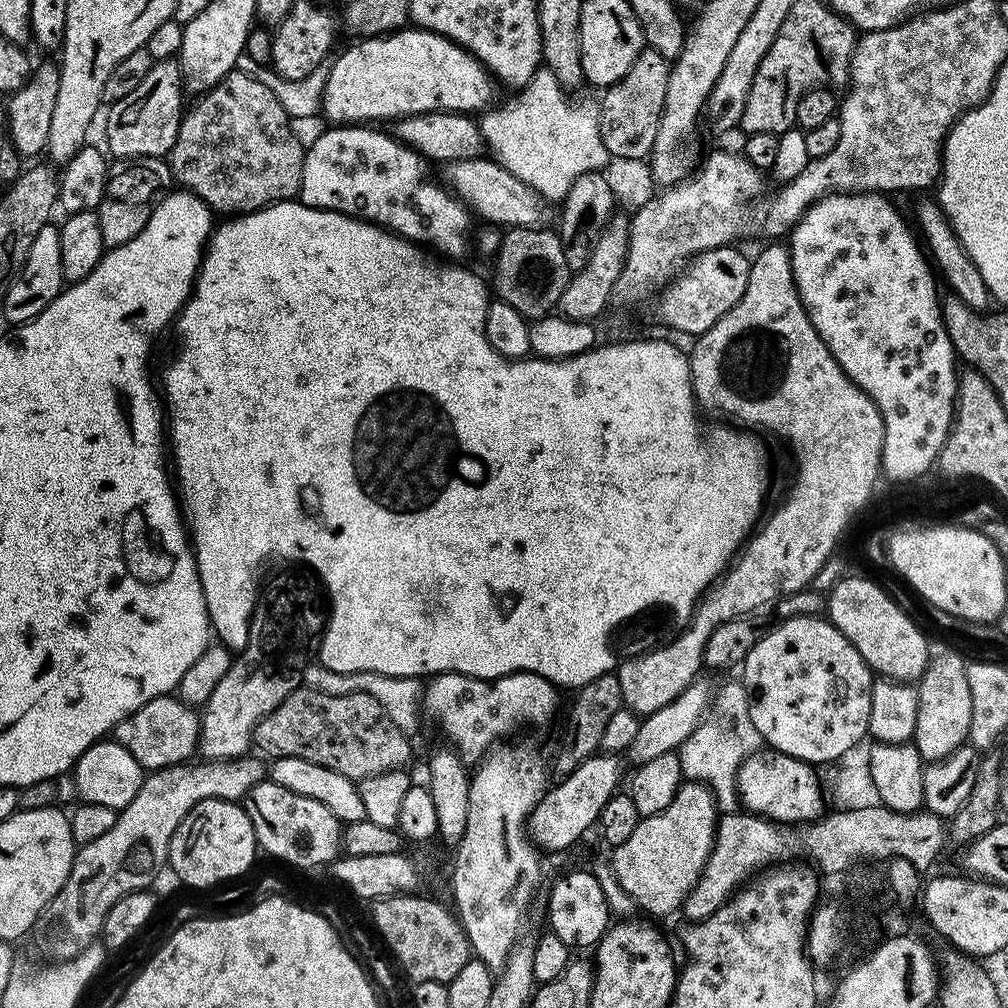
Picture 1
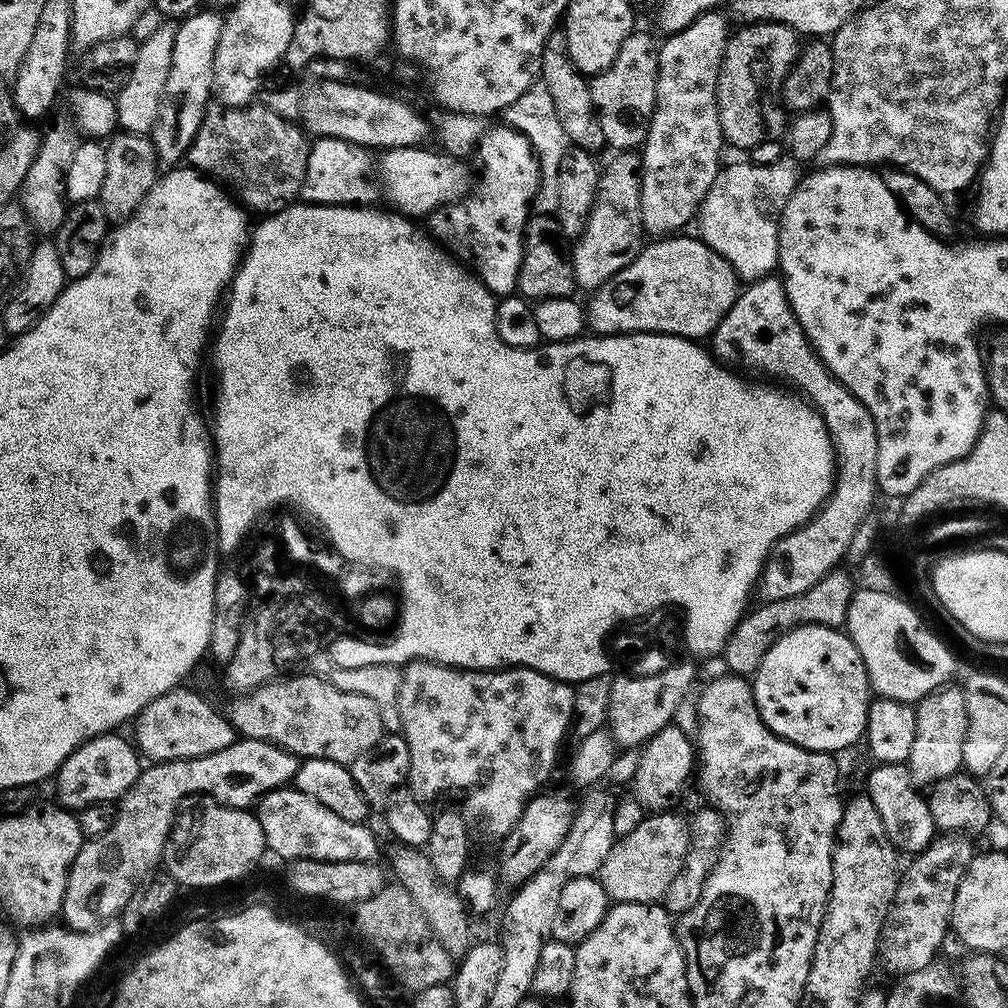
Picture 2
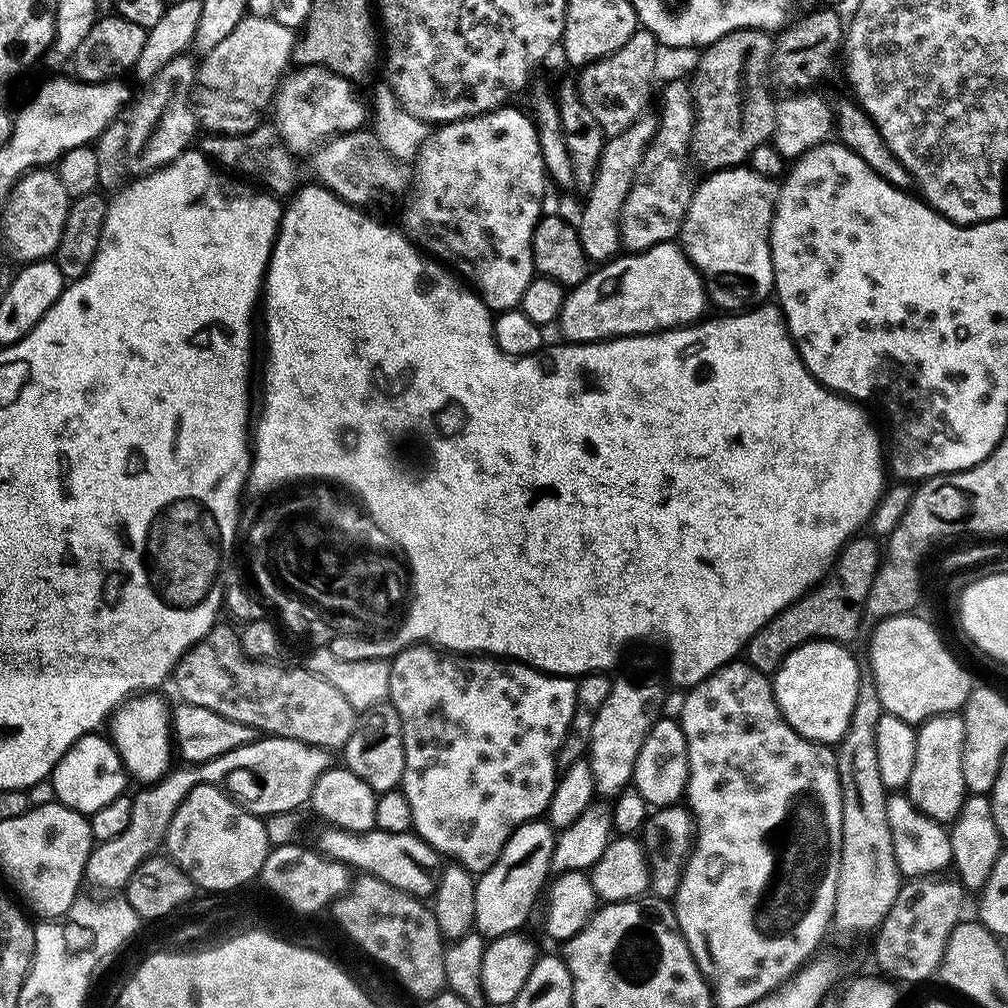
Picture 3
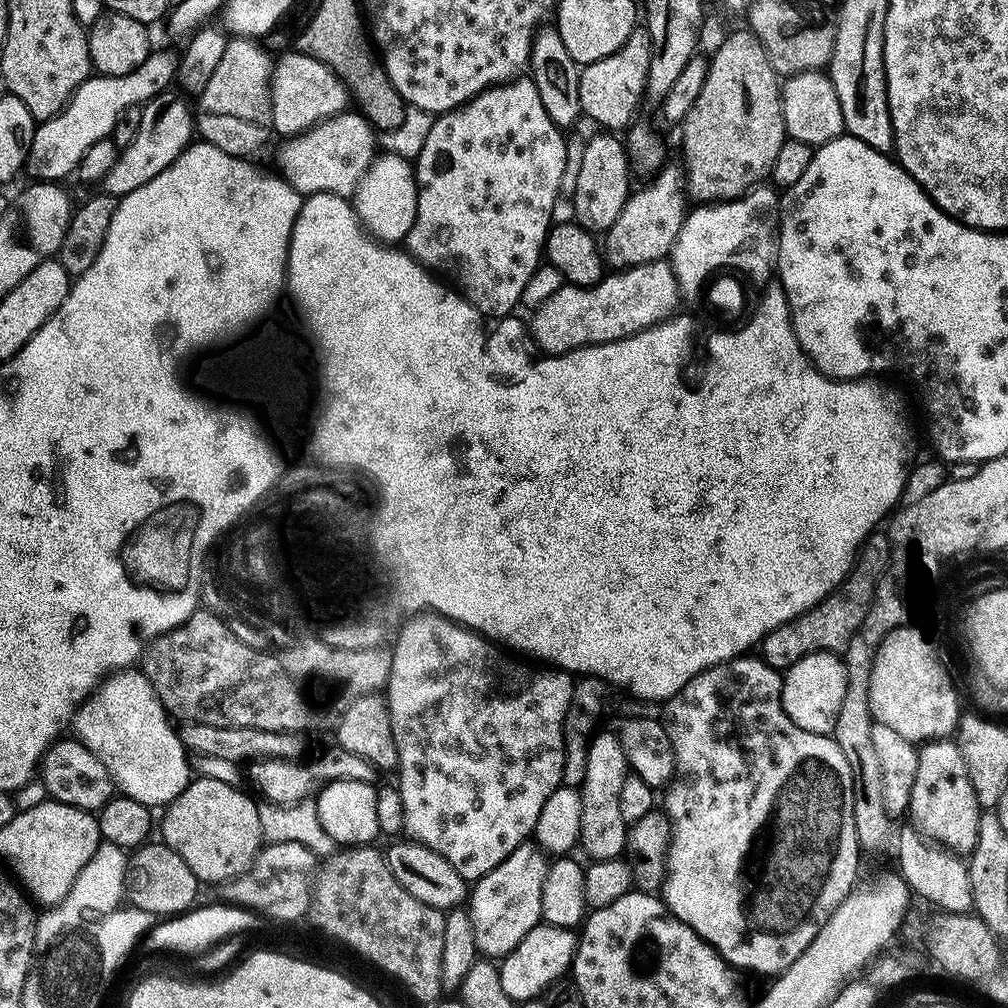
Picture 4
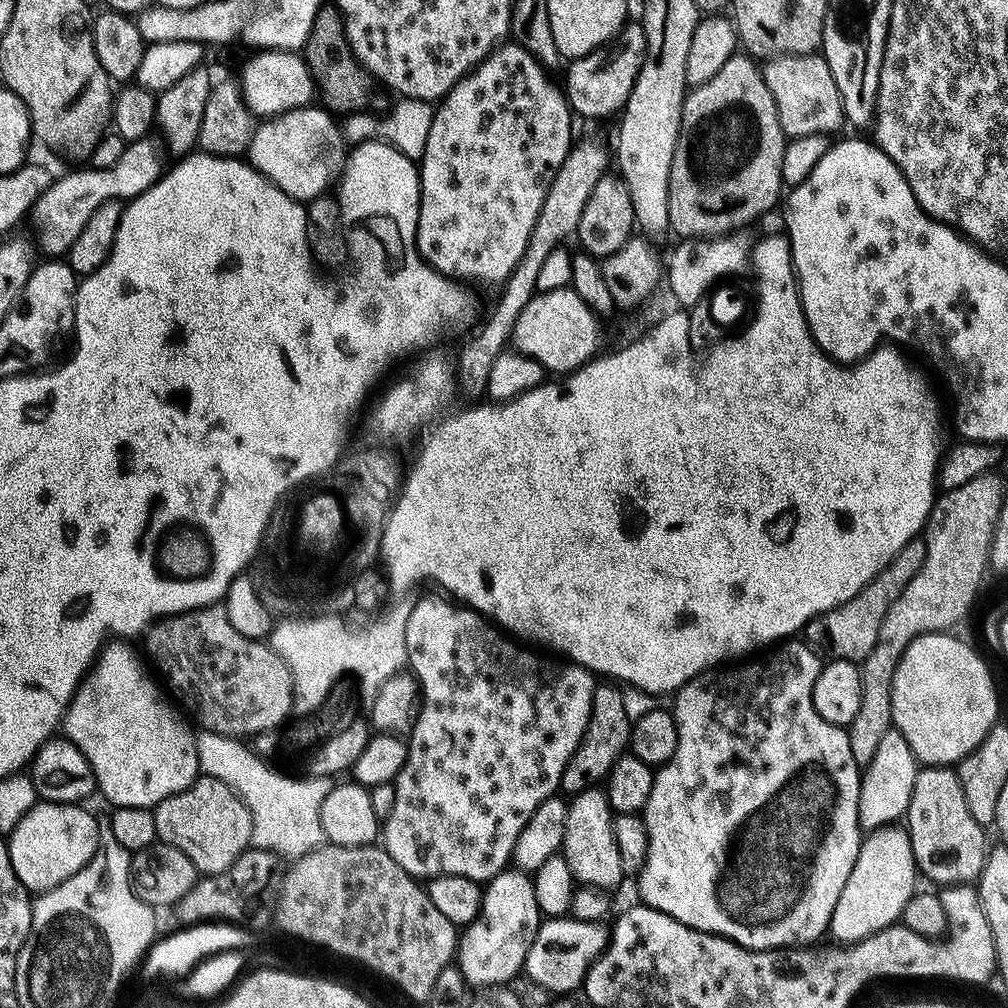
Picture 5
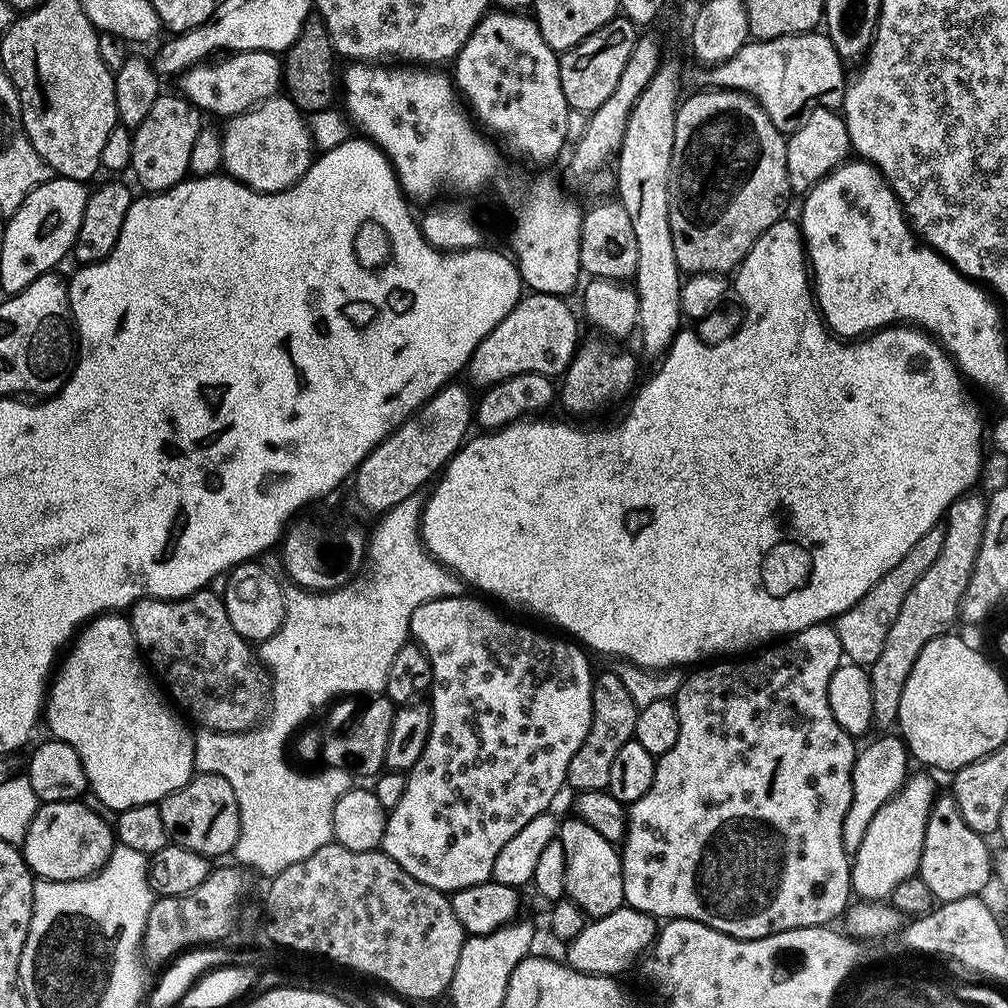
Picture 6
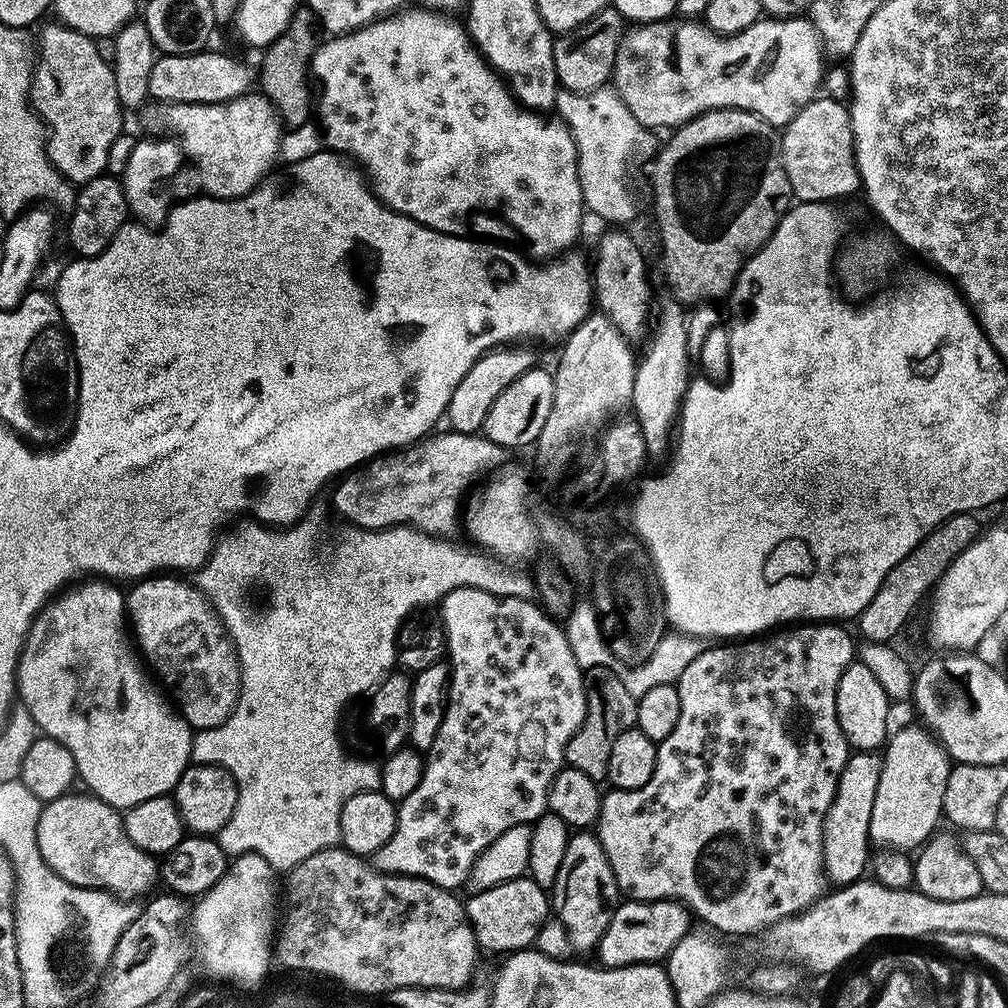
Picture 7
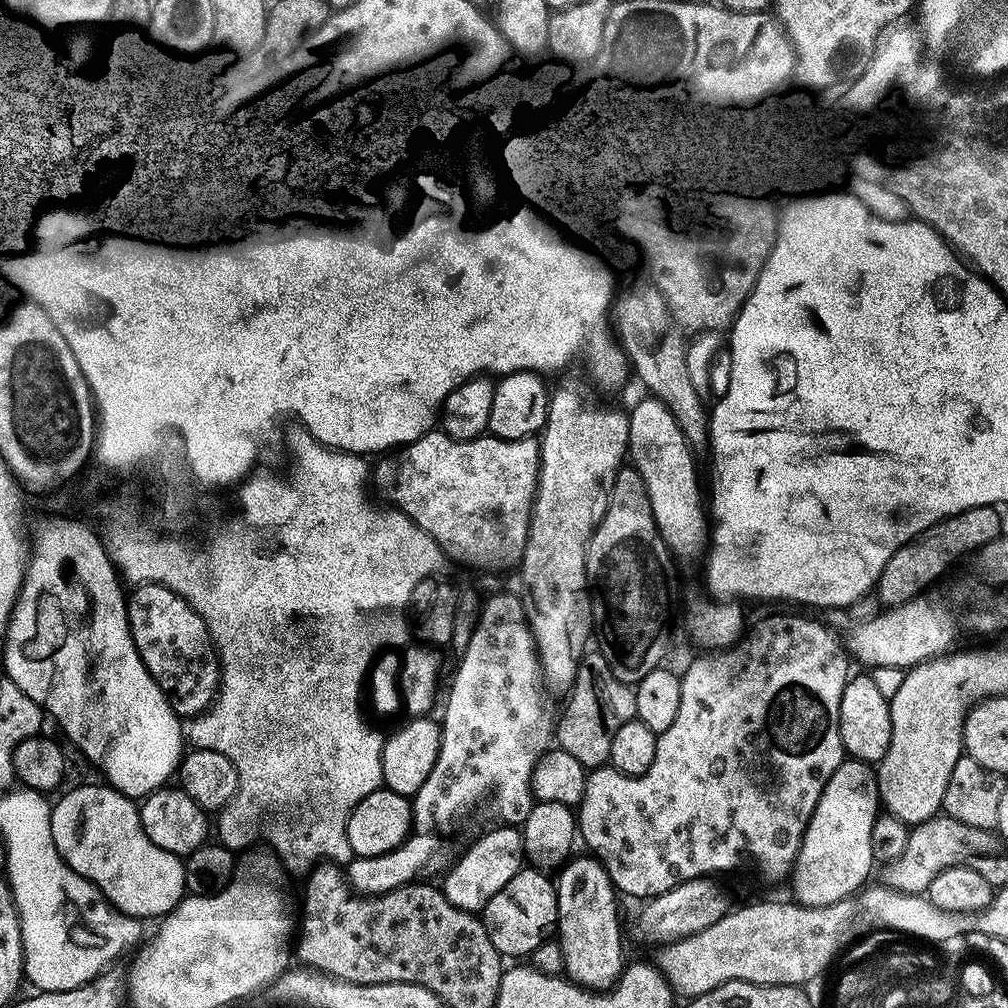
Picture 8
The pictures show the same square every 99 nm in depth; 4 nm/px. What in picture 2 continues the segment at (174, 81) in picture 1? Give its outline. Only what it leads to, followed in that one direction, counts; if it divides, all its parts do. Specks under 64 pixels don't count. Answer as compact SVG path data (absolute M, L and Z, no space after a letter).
M164 22L154 34L142 40L134 74L116 96L117 123L123 131L149 133L160 117L161 106L164 104L165 94L168 92L174 46L176 45L176 29L175 23Z

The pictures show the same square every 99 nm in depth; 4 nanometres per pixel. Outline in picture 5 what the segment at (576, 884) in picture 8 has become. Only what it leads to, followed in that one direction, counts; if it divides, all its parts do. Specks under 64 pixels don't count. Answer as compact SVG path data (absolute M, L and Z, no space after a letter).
M603 787L587 788L575 793L567 801L566 830L562 855L572 871L573 881L577 885L589 888L613 890L625 879L624 863L614 838L612 821L614 813L608 806L608 793Z

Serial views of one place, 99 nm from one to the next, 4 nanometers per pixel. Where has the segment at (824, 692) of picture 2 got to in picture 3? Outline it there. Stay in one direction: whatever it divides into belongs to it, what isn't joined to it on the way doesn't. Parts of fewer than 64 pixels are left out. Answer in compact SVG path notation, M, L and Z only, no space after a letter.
M808 640L805 644L797 646L794 651L787 652L784 661L776 667L771 677L772 693L786 722L799 736L814 740L817 744L836 746L846 734L850 718L854 714L854 706L861 699L860 668L848 650L845 645L835 644L832 640Z

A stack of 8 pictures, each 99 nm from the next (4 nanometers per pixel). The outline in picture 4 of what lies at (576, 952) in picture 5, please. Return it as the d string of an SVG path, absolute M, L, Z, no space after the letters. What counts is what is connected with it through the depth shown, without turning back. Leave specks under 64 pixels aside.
M543 922L536 924L534 930L530 930L530 934L526 934L526 938L522 938L522 942L499 961L502 990L506 990L512 1000L523 1002L534 999L551 984L567 977L576 953L577 939L577 933L571 928Z

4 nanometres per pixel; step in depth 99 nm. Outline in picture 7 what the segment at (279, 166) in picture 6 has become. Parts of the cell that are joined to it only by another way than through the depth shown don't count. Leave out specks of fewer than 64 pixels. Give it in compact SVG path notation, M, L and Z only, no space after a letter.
M260 92L245 93L225 104L158 102L147 105L142 115L148 131L164 132L168 128L169 133L182 136L183 153L204 176L205 193L218 200L232 200L255 191L278 162L284 126L274 104Z

